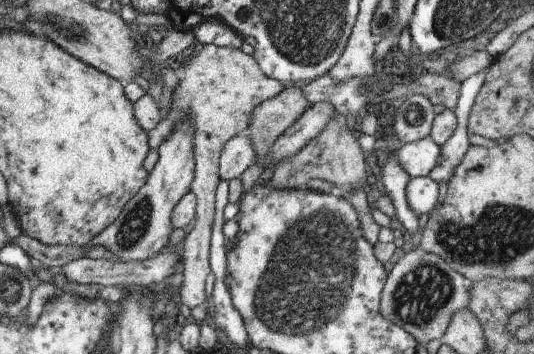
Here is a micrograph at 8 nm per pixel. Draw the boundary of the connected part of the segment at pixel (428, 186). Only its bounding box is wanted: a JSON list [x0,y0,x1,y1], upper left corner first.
[405,176,438,216]

